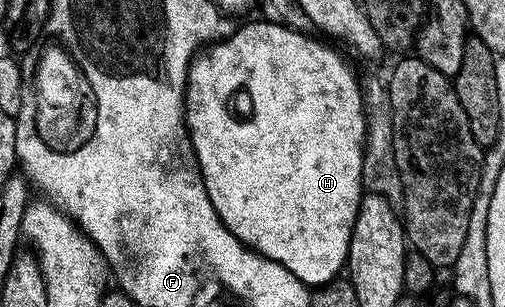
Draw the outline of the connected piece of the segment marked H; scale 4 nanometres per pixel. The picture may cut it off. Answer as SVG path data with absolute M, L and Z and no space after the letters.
M256 20L232 31L228 36L202 49L189 66L189 79L185 85L185 123L189 125L189 138L193 141L197 163L201 165L201 179L209 193L211 204L221 223L237 239L265 258L283 264L302 284L320 288L332 282L346 269L353 225L361 207L363 187L363 152L365 151L365 95L359 74L333 46L312 38L312 33L292 30L274 22Z

